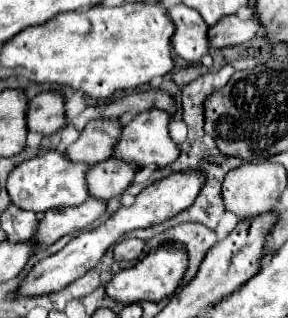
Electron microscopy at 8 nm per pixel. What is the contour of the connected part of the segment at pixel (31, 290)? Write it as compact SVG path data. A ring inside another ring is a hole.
M192 169L188 173L172 173L152 185L148 185L142 193L136 195L136 201L134 205L130 207L120 207L106 223L102 223L98 229L92 229L92 231L82 231L78 237L74 237L64 249L60 249L58 253L42 259L40 263L36 263L28 275L24 277L24 281L20 283L20 291L16 291L18 295L24 295L24 297L38 297L38 295L48 295L48 293L56 293L56 291L62 291L68 283L72 283L74 279L82 277L86 271L90 271L98 261L100 257L104 255L104 251L116 243L122 235L134 231L134 229L144 229L144 227L150 227L150 225L158 225L158 223L164 223L168 219L172 219L176 213L188 209L194 199L198 197L198 193L202 191L206 183L206 173L200 171L200 169Z

